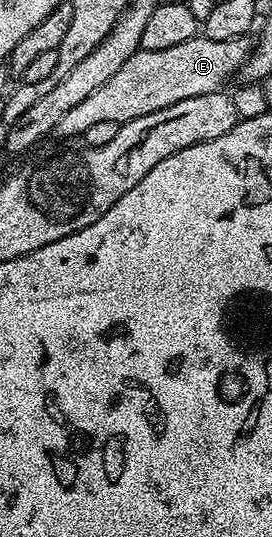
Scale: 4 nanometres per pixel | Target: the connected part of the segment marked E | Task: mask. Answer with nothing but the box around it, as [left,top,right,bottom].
[55,35,254,139]

